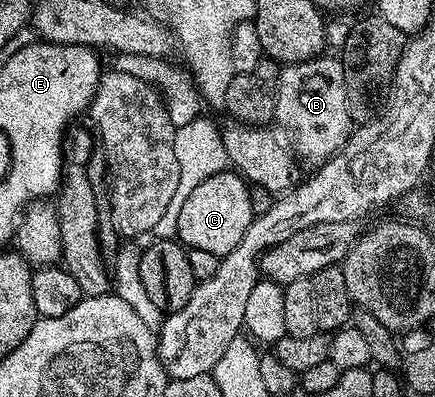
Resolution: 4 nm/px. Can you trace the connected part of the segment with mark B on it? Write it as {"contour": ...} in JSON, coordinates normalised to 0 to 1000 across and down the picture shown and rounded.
{"contour":[[[752,144],[671,156],[653,164],[641,181],[632,307],[669,335],[669,348],[678,355],[676,385],[694,406],[699,398],[715,423],[736,421],[777,388],[811,325],[807,277],[798,270],[802,219],[793,202],[789,159],[777,144]]]}

